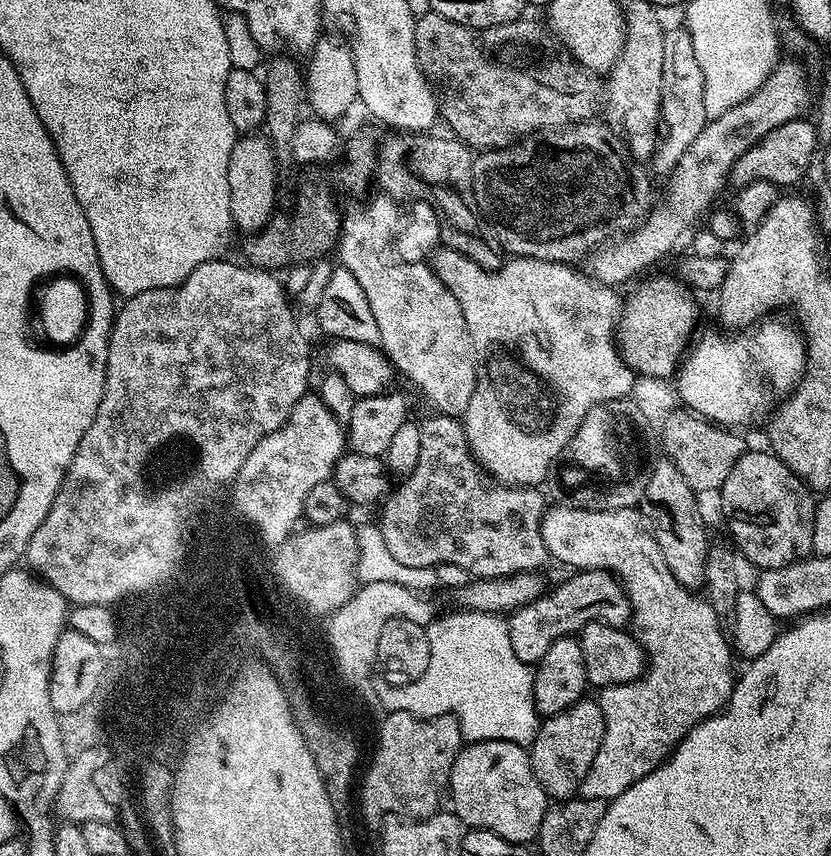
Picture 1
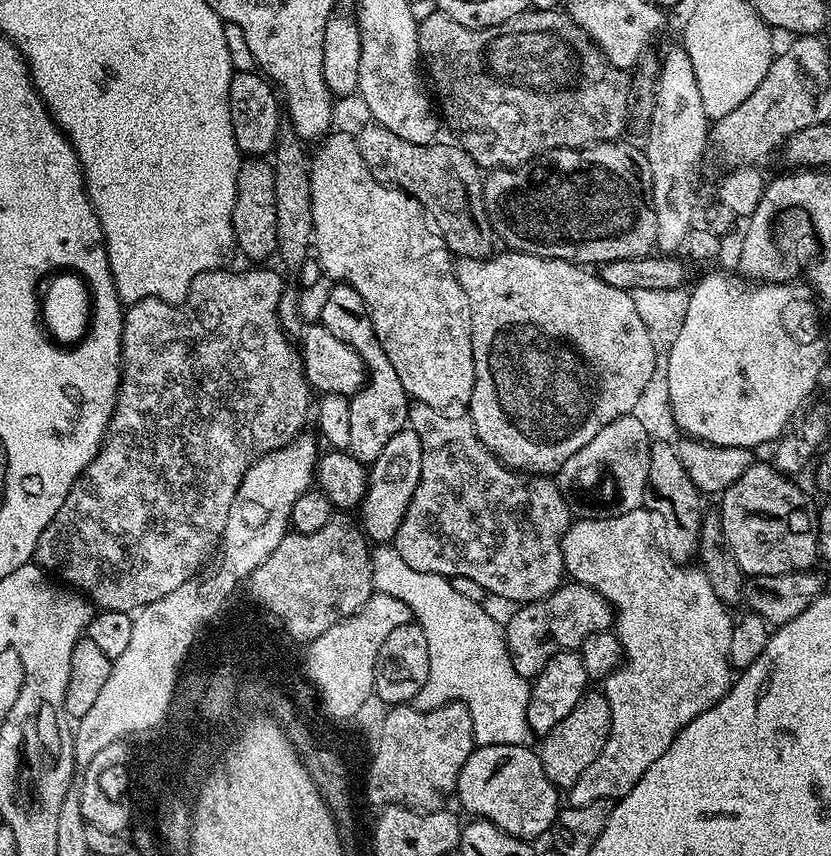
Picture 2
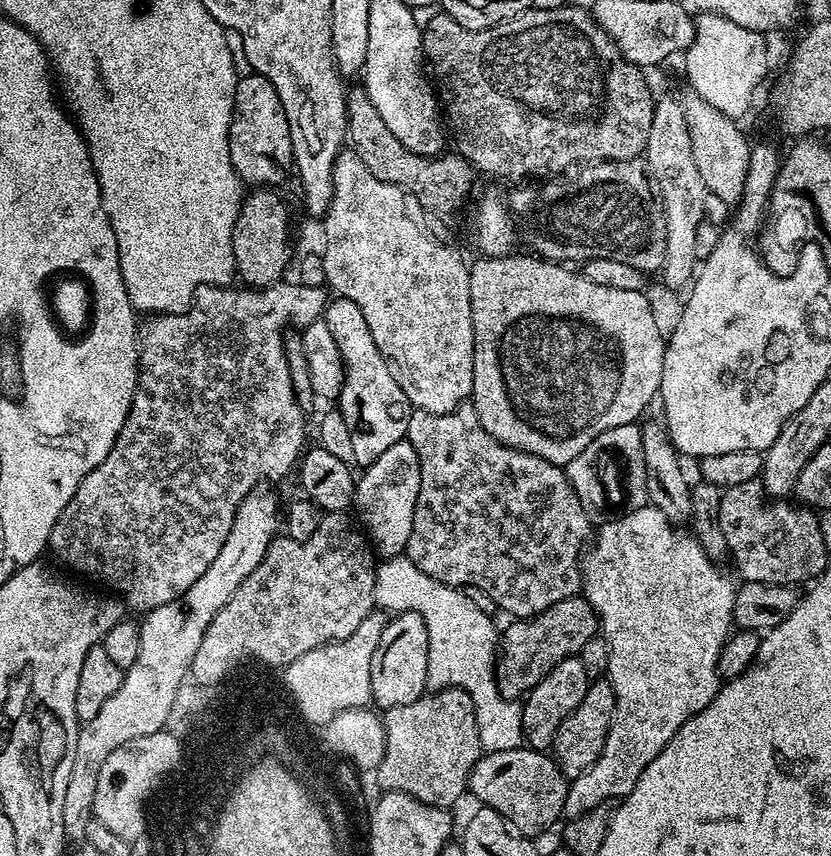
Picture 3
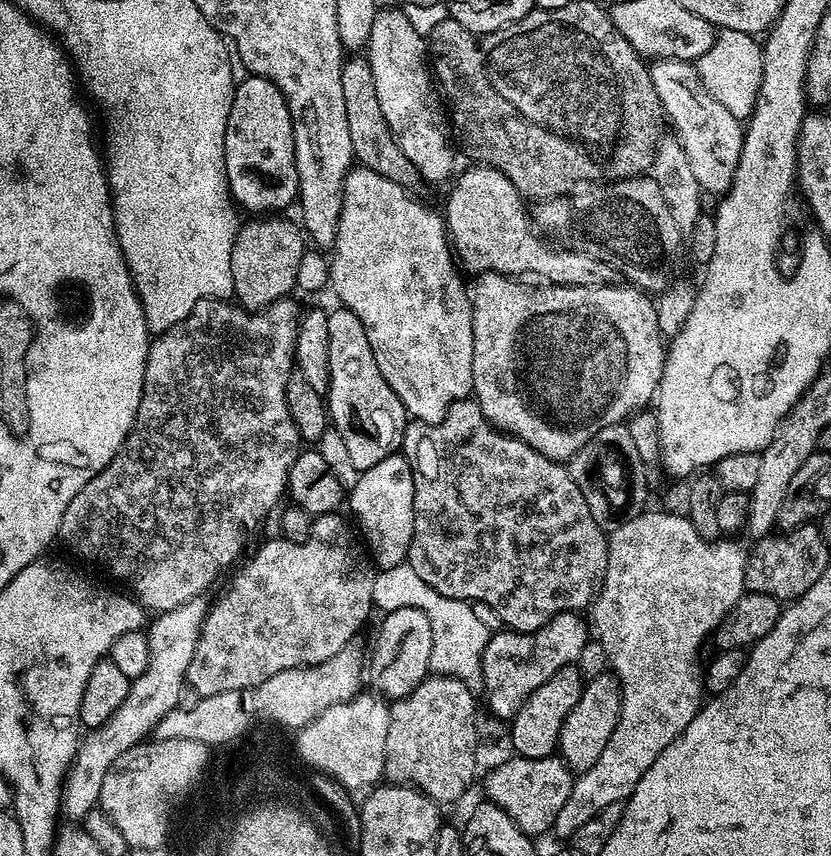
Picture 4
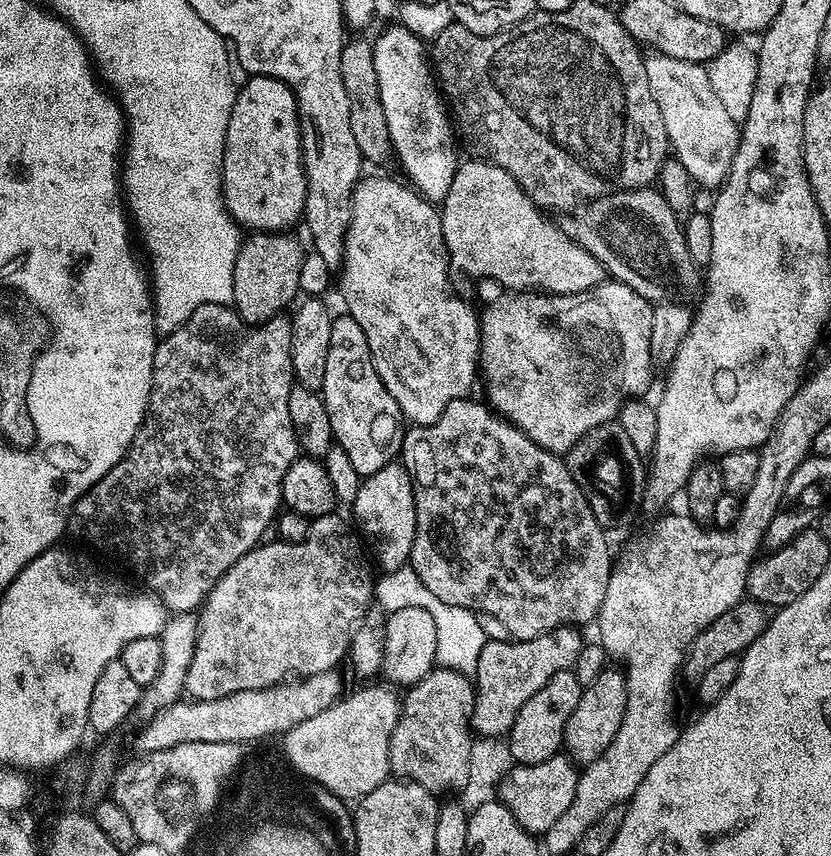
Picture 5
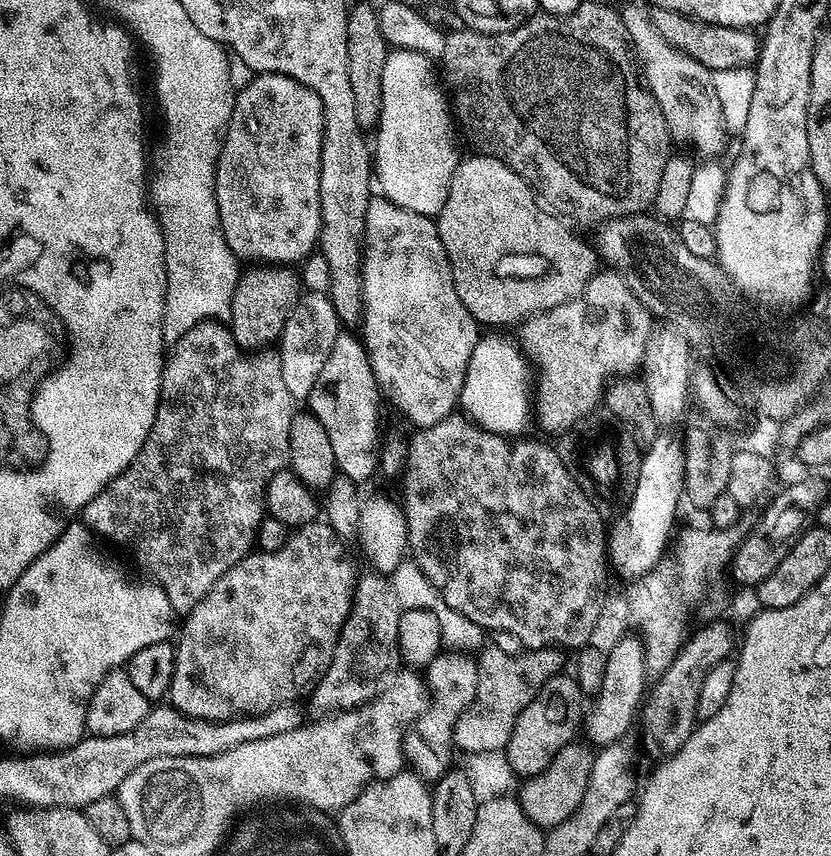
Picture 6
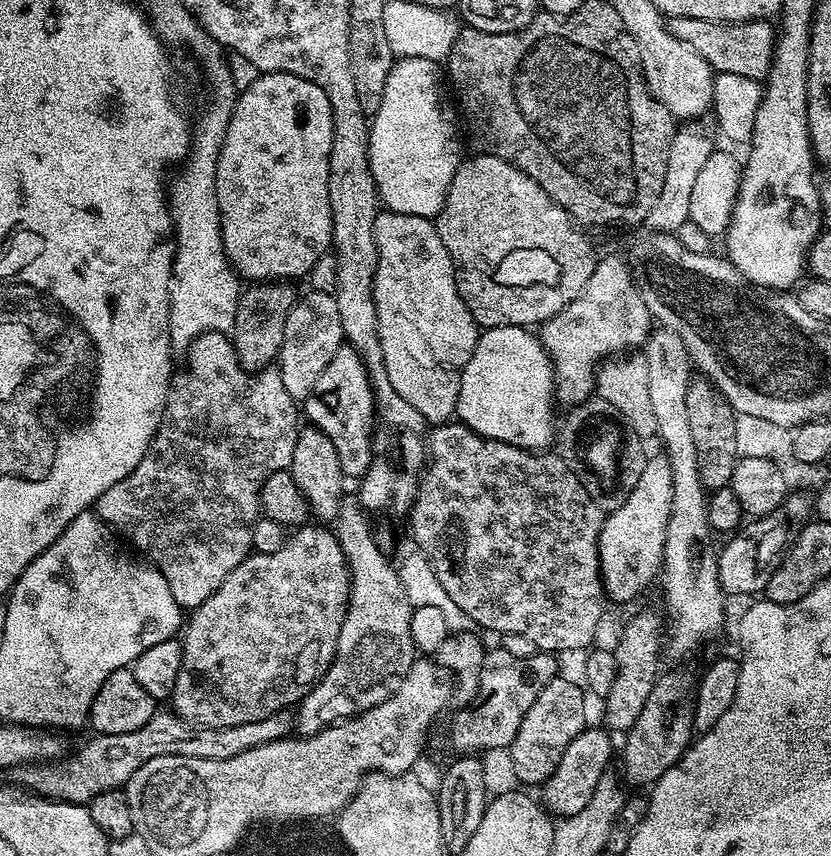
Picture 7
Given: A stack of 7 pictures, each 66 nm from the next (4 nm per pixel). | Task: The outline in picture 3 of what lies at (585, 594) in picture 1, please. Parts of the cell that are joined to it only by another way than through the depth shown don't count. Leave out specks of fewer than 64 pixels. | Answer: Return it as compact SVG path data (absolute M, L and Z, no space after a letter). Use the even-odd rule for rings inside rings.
M580 594L554 602L554 606L542 610L542 614L516 618L511 623L502 632L502 667L498 672L500 691L509 698L523 697L535 684L542 682L558 662L580 653L582 646L598 632L596 610Z

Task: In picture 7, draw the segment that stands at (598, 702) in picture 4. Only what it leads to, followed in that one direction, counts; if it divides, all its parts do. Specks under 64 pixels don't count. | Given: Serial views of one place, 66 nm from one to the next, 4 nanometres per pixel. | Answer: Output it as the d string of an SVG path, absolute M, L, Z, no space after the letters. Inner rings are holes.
M640 612L628 620L620 641L614 647L614 675L608 695L603 697L604 720L609 729L617 728L620 734L627 733L634 726L638 714L642 714L642 705L650 698L650 690L658 679L656 672L656 654L662 648L658 646L658 620L650 612Z

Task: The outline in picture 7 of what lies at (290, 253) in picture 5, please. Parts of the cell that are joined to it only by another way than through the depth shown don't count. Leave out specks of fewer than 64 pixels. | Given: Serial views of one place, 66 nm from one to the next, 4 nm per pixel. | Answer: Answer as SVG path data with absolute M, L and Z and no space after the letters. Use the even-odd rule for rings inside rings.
M256 282L241 291L230 339L236 348L240 364L250 373L255 374L261 368L269 367L279 357L286 318L298 299L298 292L288 284L291 283Z

